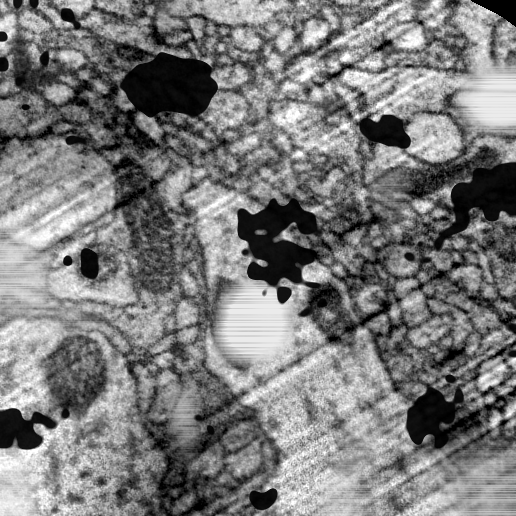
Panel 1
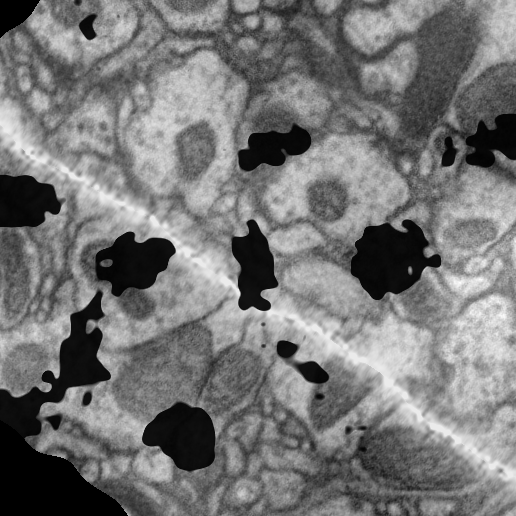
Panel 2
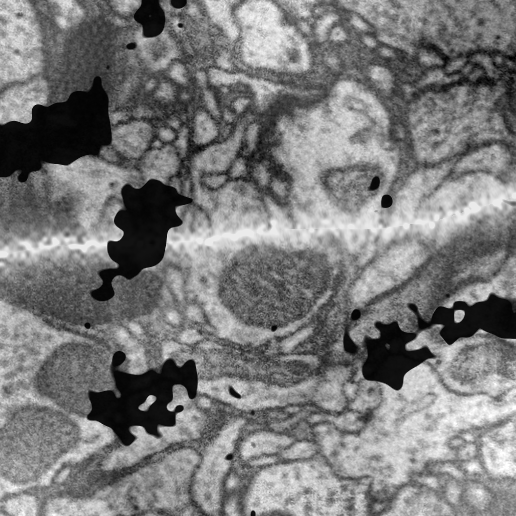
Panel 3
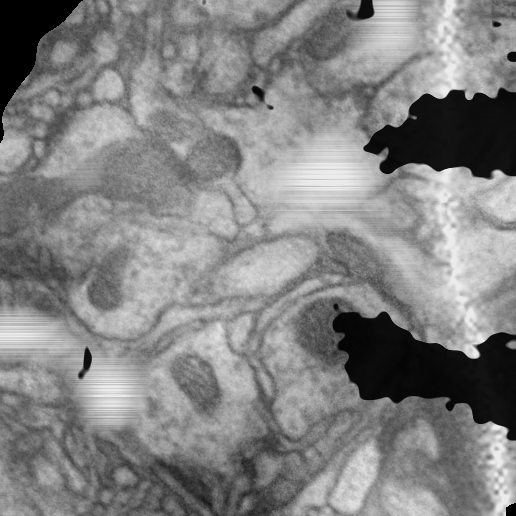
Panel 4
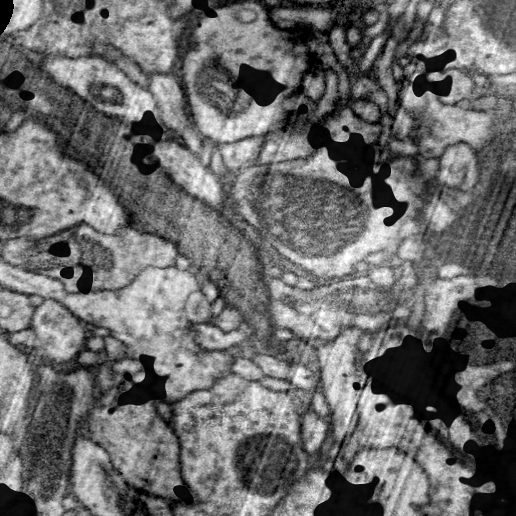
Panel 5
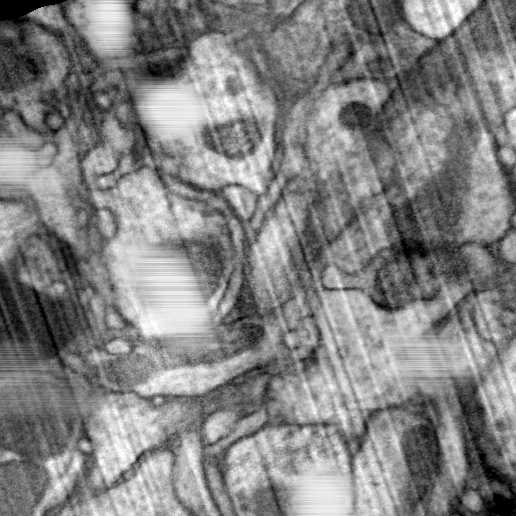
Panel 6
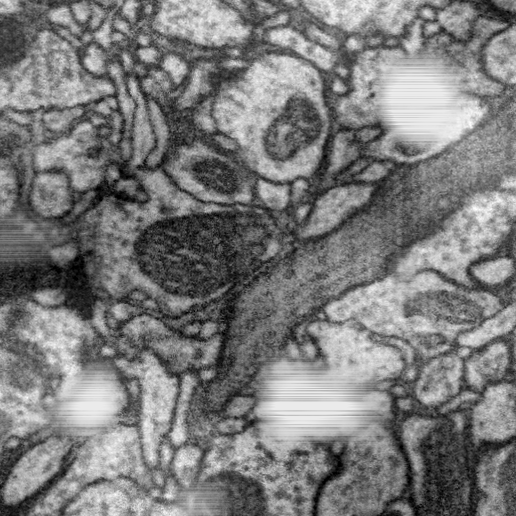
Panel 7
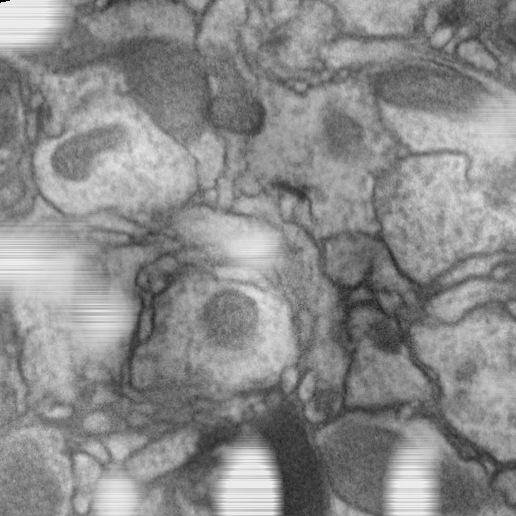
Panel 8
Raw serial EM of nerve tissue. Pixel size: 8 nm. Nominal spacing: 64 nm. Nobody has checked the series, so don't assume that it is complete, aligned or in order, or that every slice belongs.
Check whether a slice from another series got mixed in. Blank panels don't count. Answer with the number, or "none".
1

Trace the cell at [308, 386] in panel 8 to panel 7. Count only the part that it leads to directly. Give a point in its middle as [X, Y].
[122, 311]

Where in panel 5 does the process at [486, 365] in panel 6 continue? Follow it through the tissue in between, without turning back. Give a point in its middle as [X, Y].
[62, 336]

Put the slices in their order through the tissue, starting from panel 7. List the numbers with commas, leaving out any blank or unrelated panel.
7, 5, 3, 6, 4, 8, 2

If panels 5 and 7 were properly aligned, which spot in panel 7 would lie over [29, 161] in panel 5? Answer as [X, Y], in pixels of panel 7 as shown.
[480, 216]

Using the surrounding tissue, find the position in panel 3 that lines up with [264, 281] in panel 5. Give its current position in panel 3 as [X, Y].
[307, 359]

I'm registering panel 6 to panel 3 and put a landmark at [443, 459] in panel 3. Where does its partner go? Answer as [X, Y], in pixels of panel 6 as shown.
[400, 373]

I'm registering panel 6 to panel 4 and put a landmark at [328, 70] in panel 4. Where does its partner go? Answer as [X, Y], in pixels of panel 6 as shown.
[394, 431]

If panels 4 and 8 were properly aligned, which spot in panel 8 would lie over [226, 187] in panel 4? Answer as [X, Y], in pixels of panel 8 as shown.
[229, 144]

